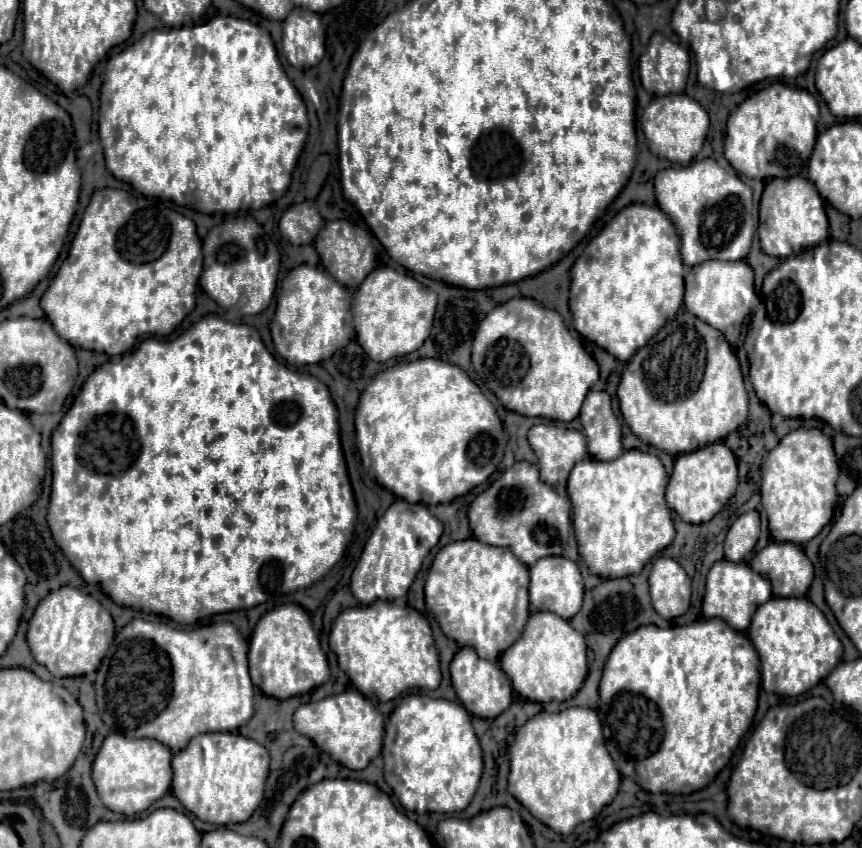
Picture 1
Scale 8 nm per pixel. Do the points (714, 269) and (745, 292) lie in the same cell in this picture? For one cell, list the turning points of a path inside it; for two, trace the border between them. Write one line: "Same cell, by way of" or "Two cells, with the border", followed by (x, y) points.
Same cell, by way of (724, 282), (745, 291)

